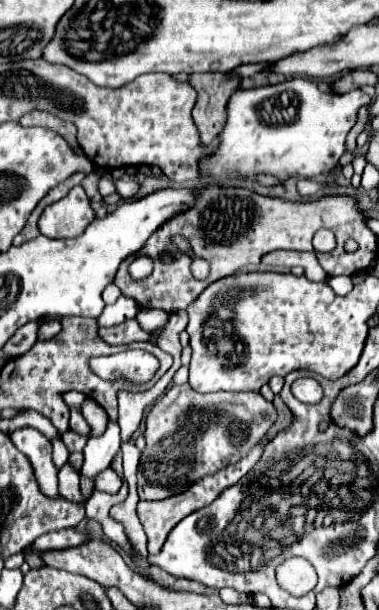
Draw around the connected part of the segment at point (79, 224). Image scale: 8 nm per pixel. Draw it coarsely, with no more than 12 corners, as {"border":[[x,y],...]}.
{"border":[[81,185],[43,209],[41,235],[79,237],[95,219]]}

